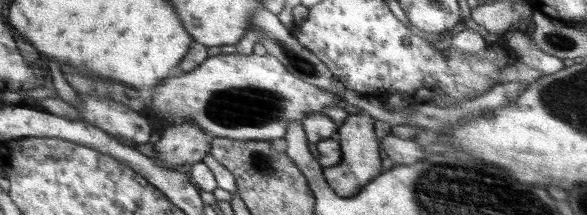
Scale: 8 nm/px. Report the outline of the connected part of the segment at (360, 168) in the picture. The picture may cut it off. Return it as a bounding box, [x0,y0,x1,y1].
[323,112,381,198]

